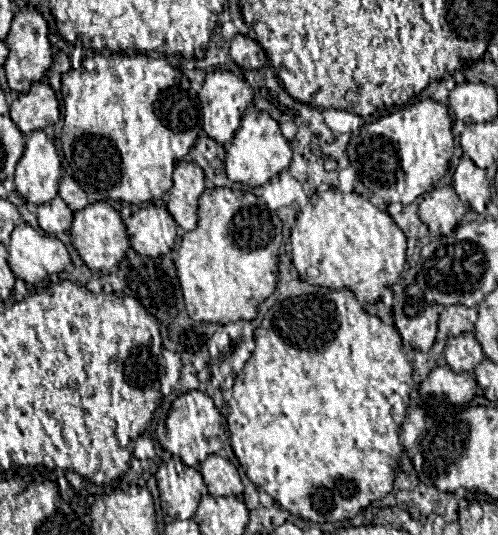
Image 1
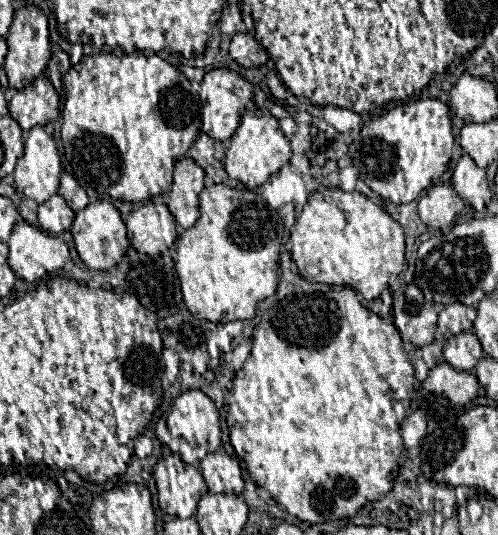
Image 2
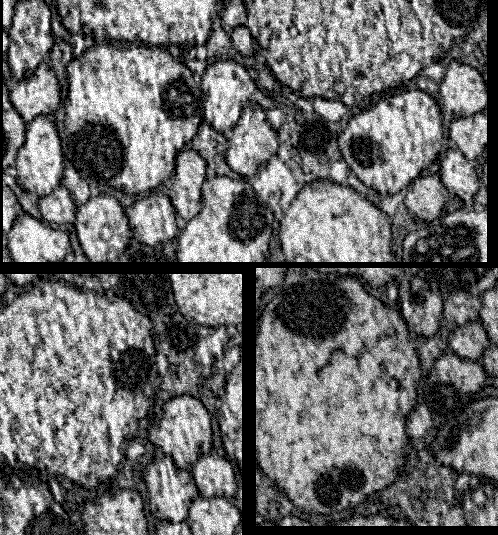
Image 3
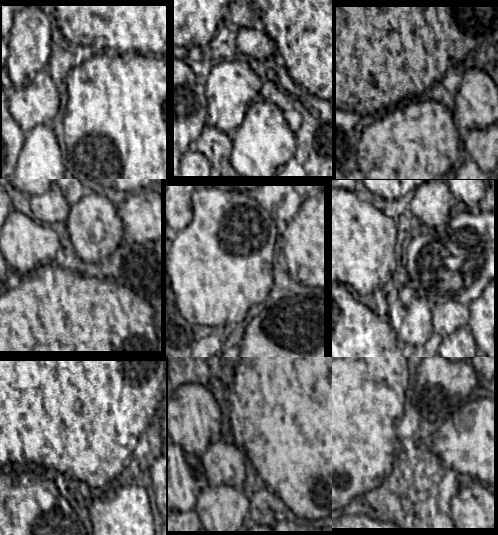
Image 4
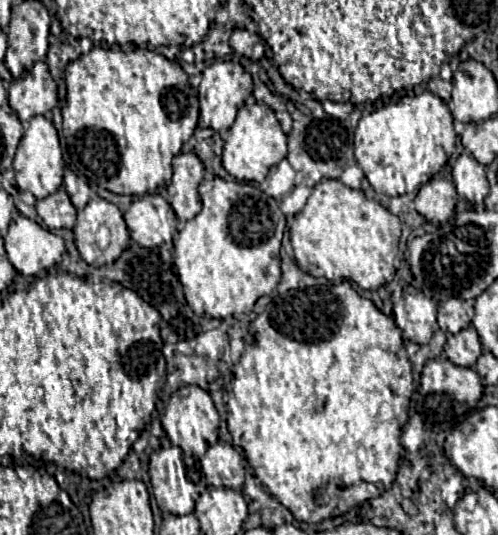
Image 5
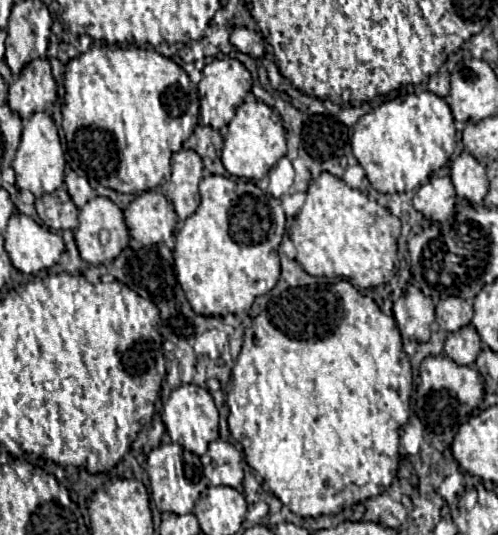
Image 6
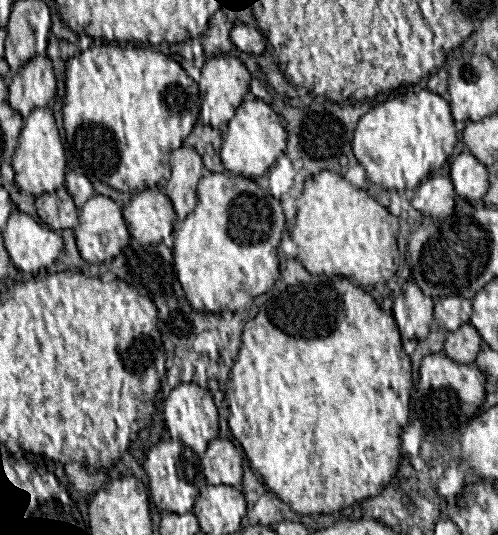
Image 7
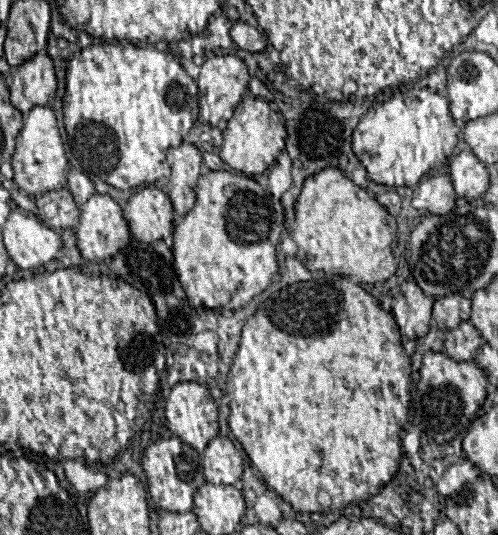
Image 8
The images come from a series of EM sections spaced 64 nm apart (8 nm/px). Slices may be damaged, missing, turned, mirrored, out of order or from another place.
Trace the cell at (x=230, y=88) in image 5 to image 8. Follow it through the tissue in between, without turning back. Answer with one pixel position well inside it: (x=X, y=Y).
(x=223, y=80)

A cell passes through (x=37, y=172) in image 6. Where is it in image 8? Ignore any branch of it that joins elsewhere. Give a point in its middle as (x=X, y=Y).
(x=40, y=164)

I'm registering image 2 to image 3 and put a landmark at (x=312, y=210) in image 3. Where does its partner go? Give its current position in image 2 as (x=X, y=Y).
(x=323, y=216)

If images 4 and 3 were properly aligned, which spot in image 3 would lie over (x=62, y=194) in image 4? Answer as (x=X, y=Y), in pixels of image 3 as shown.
(x=70, y=194)

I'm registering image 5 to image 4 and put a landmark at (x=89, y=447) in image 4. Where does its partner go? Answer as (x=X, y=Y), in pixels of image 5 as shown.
(x=89, y=443)

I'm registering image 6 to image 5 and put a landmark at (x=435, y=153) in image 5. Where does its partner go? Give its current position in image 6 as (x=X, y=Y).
(x=435, y=153)

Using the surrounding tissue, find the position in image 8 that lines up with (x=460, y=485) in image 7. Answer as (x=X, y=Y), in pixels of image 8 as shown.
(x=460, y=485)

